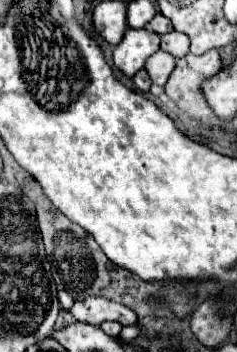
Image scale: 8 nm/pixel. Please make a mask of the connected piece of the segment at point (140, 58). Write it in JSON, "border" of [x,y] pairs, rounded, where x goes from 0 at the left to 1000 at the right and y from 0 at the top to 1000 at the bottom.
{"border":[[[532,85],[532,102],[515,119],[481,136],[481,182],[498,199],[515,199],[540,222],[557,222],[582,199],[608,193],[608,176],[624,159],[667,148],[675,136],[675,102],[624,85]]]}

